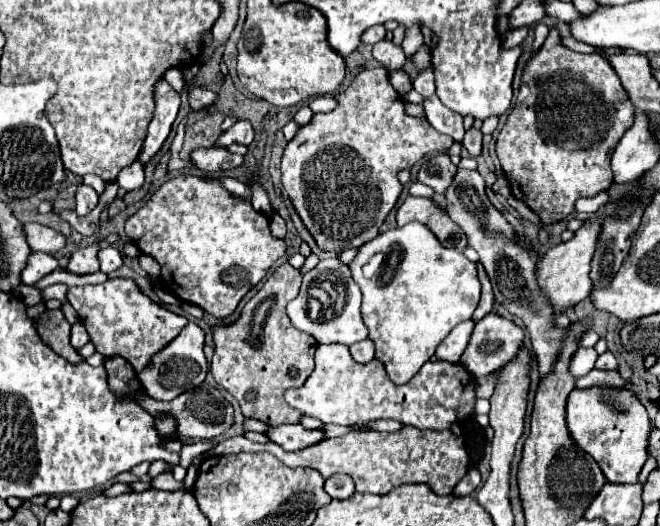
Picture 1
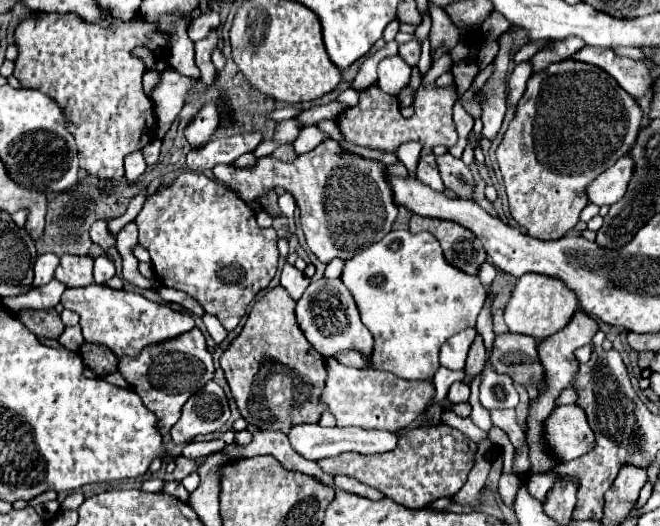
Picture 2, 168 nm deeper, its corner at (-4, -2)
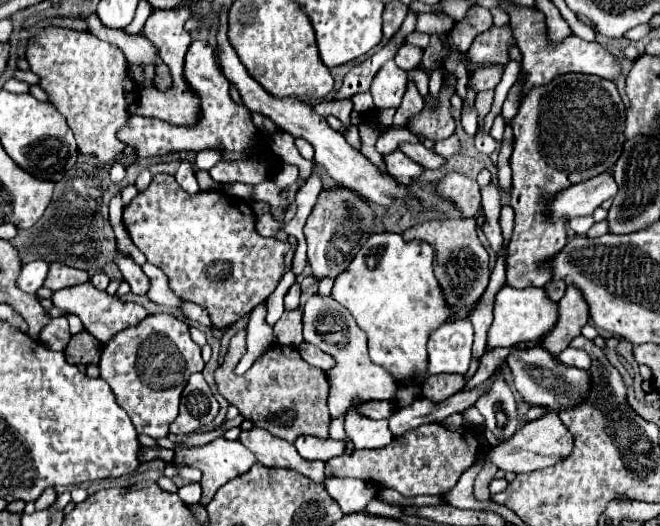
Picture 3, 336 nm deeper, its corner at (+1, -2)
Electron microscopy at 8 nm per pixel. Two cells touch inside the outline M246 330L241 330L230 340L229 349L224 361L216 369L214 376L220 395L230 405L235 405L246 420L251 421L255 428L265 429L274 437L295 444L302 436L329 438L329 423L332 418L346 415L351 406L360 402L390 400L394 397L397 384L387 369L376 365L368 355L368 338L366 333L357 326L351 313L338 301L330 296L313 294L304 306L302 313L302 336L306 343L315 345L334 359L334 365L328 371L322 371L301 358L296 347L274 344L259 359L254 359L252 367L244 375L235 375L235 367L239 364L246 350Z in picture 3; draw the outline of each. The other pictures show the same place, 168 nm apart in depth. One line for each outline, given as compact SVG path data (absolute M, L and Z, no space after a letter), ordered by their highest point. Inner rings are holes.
M313 294L308 299L302 313L302 336L306 343L315 345L315 347L321 349L324 353L328 353L328 356L334 359L333 367L326 372L329 382L328 409L330 417L335 418L346 415L351 406L355 406L360 402L390 400L394 397L397 389L394 378L387 369L371 361L368 355L366 333L357 326L355 319L353 319L346 307L343 307L338 301L334 301L332 297Z
M241 330L230 340L231 343L227 350L227 355L214 373L220 395L230 405L235 405L239 413L246 420L251 421L255 428L265 429L265 432L269 432L274 437L287 441L287 443L295 444L295 441L302 436L329 438L329 423L331 423L332 417L330 417L328 409L329 382L326 377L326 371L306 363L301 358L296 347L274 344L259 359L254 359L252 367L244 375L237 376L234 370L241 357L245 355L245 336L246 330Z

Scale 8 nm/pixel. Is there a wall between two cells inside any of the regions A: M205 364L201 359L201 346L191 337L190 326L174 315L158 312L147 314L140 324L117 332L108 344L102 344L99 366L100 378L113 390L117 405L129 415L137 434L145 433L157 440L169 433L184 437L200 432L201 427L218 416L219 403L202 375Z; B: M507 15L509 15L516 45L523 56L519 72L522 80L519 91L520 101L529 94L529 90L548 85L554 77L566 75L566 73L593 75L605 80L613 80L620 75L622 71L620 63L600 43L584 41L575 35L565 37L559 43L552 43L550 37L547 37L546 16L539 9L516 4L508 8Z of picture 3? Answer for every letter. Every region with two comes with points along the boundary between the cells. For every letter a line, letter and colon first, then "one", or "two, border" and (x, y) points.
A: two, border (201, 372), (195, 372), (186, 381), (180, 394), (176, 416), (169, 426), (170, 432)
B: one

